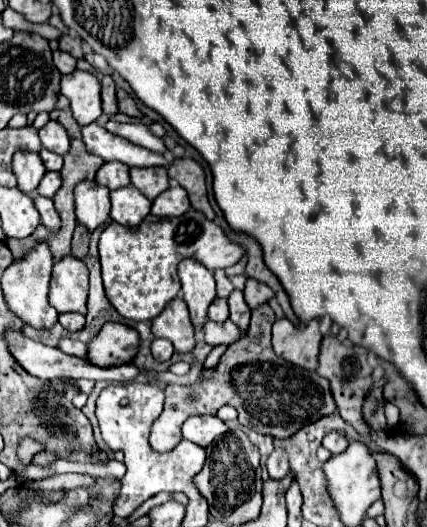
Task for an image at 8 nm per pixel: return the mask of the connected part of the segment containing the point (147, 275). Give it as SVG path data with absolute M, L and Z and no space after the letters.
M189 210L175 220L149 214L139 226L111 222L99 238L99 259L107 298L123 318L137 322L153 320L165 304L177 296L177 264L181 260L195 258L209 270L217 270L237 264L243 254L243 246L231 242L221 226L207 220L197 210Z

